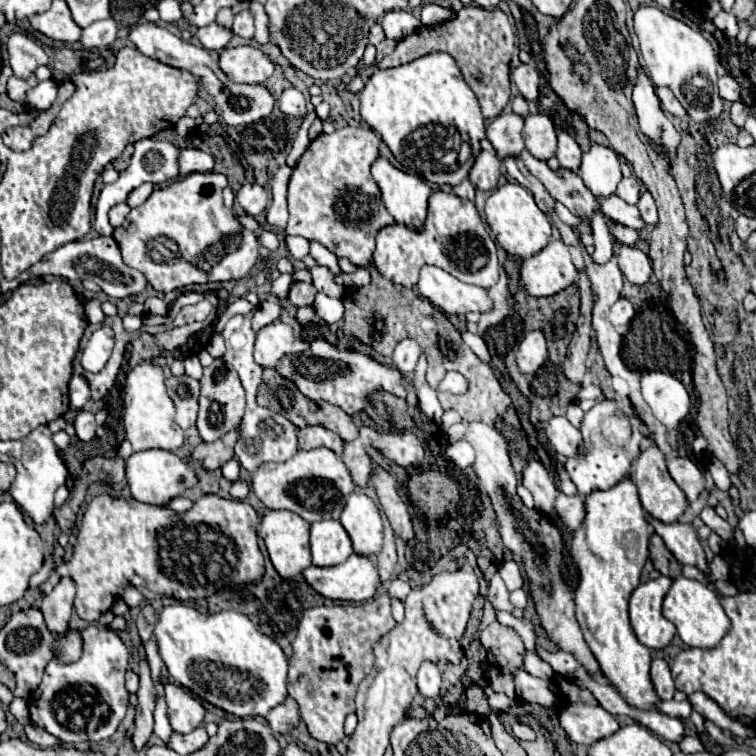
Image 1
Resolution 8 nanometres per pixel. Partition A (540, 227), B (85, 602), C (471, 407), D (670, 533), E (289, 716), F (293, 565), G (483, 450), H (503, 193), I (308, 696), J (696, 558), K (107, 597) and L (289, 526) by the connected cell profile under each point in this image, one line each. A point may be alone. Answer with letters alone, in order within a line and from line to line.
A H
B K
C
D J
E
F L
G
I

